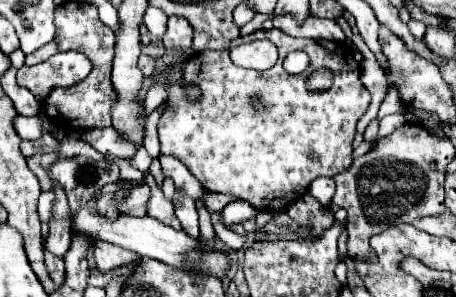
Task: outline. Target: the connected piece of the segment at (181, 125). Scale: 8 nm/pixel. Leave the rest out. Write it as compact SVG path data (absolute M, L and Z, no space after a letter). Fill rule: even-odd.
M271 28L267 32L253 32L249 36L239 36L231 46L239 46L251 42L255 38L269 38L277 50L279 60L269 70L247 70L239 68L231 62L229 50L203 50L187 58L181 66L183 84L197 84L203 92L201 102L191 104L185 98L183 86L169 84L167 78L173 70L163 70L149 80L149 86L167 84L167 100L163 102L163 112L159 118L159 140L161 140L161 154L175 156L181 160L189 172L201 182L207 192L229 194L241 200L247 200L259 212L283 212L289 204L299 198L299 192L305 194L309 184L323 176L323 174L339 174L351 166L351 142L355 136L357 120L367 112L371 104L371 94L361 82L361 66L353 58L349 46L331 40L315 40L315 38L295 38L285 34L279 28ZM303 50L309 56L309 68L301 74L287 74L283 70L283 60L289 52ZM319 68L329 68L333 72L333 86L329 90L307 90L309 72Z

